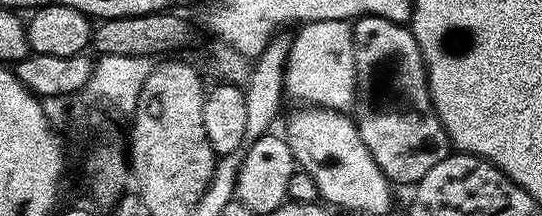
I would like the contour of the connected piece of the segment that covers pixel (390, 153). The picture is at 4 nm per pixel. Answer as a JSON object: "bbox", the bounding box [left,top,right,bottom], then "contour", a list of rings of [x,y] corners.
{"bbox":[351,16,451,185],"contour":[[[359,16],[351,24],[351,47],[357,75],[351,115],[359,130],[359,138],[363,138],[363,146],[367,146],[379,170],[383,170],[385,177],[394,185],[416,185],[427,174],[427,170],[439,166],[443,158],[451,155],[449,136],[437,116],[429,93],[427,65],[421,57],[417,40],[405,24],[396,24],[378,16]]]}

